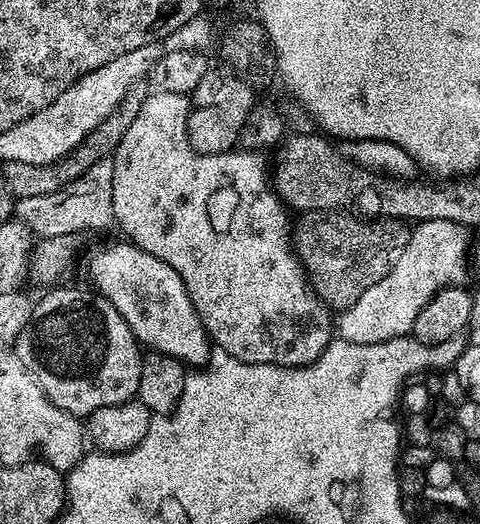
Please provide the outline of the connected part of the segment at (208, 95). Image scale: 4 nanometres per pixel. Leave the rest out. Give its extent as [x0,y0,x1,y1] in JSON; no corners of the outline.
[188,68,256,154]

